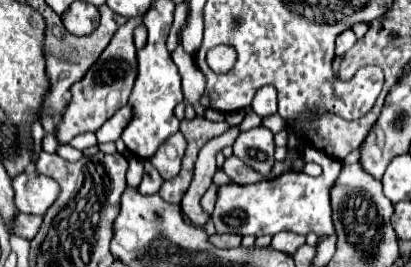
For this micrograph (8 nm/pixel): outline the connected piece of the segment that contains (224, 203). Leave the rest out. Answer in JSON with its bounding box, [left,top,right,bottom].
[212,150,342,236]

